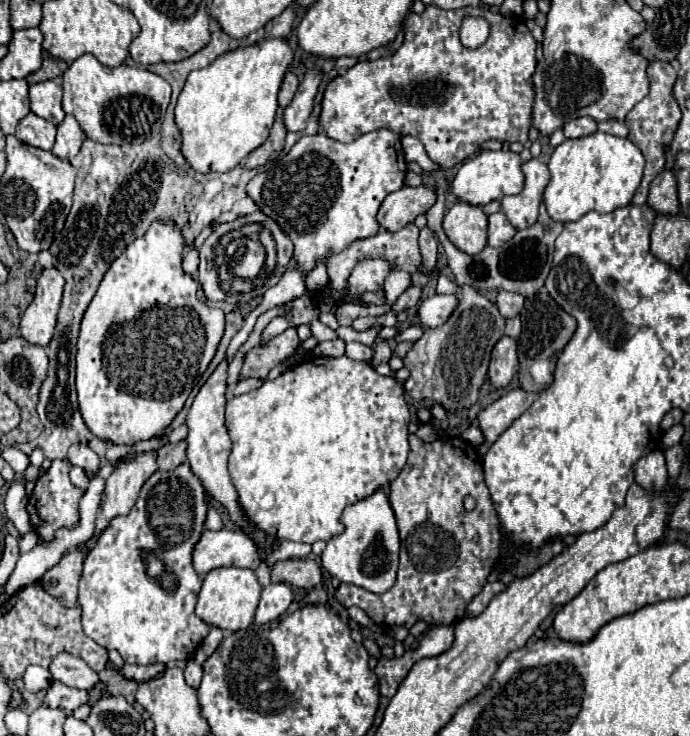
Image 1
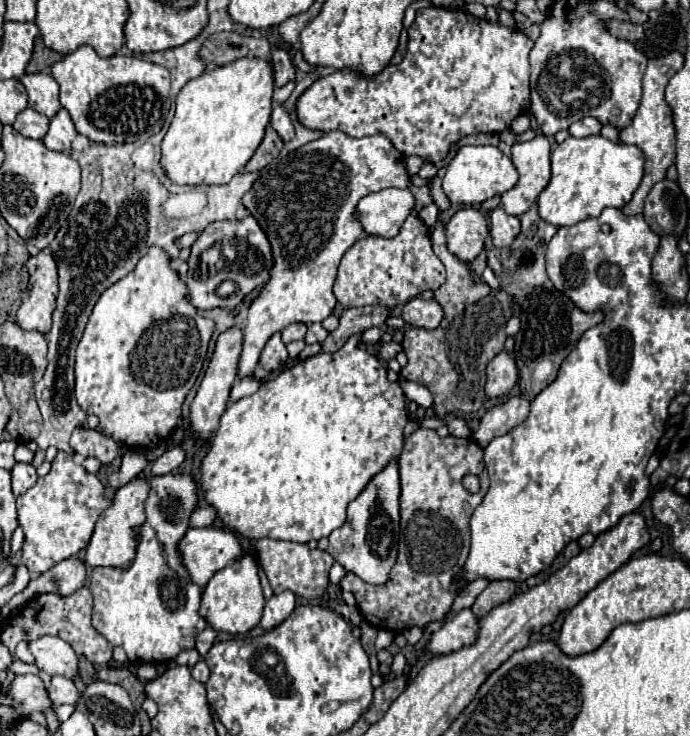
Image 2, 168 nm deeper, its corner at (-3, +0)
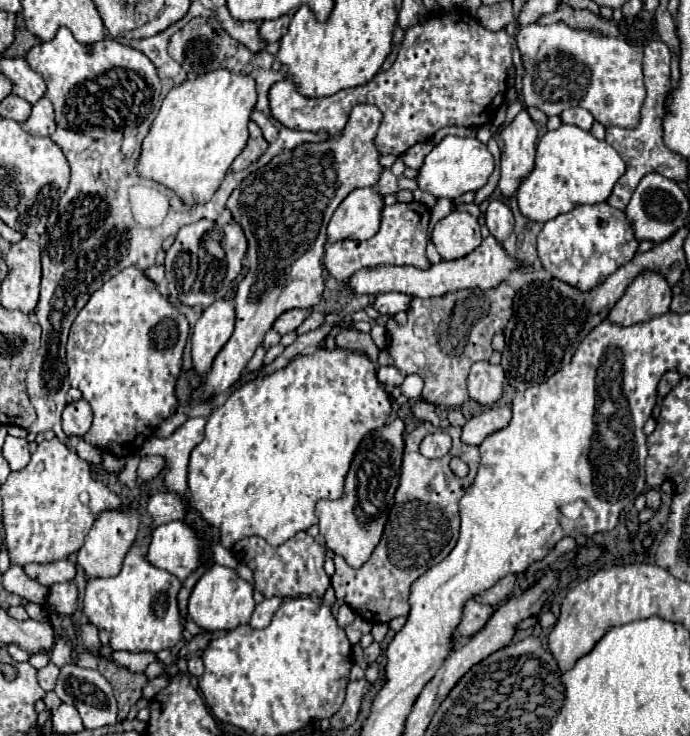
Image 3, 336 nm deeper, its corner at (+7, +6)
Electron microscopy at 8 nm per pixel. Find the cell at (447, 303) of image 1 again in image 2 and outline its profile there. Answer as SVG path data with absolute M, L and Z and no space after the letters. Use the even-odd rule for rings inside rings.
M413 298L403 306L403 318L417 328L437 328L443 322L443 308L435 300Z

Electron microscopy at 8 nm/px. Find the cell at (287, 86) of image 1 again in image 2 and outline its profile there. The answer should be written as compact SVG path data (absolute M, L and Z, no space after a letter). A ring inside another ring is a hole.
M273 48L271 52L271 62L273 62L273 76L275 76L275 86L285 86L287 82L295 82L295 66L285 50Z

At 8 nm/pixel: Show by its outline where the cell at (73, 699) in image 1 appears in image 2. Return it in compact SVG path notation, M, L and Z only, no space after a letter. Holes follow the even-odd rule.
M53 676L51 686L47 688L47 692L49 692L49 698L55 706L59 706L59 704L75 706L77 700L79 700L79 692L77 692L73 680L67 680L63 676Z

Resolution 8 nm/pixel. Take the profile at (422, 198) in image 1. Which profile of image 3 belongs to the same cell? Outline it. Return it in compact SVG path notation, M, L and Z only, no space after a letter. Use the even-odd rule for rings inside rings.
M373 188L353 190L333 214L327 228L327 244L339 240L369 240L381 224L383 198Z

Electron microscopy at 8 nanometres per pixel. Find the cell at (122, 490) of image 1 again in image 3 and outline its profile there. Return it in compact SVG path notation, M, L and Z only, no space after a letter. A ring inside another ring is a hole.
M133 508L125 510L113 510L113 512L103 512L89 534L85 536L85 544L77 552L77 564L85 570L85 578L109 578L117 576L121 572L121 564L129 548L139 536L139 512Z

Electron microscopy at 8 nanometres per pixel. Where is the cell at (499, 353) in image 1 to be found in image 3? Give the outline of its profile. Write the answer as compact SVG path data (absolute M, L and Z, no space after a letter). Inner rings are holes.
M477 362L471 366L467 386L471 400L481 406L493 406L503 394L505 372L501 366L493 366L489 362Z

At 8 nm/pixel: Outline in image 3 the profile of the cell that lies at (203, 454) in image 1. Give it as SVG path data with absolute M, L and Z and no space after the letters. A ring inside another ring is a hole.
M229 298L215 300L209 308L203 310L191 336L193 366L201 376L209 372L213 358L233 334L233 324L235 324L235 304Z

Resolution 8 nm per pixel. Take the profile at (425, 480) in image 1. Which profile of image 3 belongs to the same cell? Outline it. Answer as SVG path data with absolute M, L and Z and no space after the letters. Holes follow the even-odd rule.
M421 422L413 432L405 434L405 452L401 480L395 492L395 508L389 514L381 542L377 544L373 556L361 568L351 568L343 556L335 556L335 573L331 577L331 586L336 598L339 602L347 602L357 612L357 616L361 616L369 624L391 622L395 616L407 616L407 598L411 584L421 574L425 574L425 570L447 558L459 536L457 502L477 474L479 448L467 446L459 440L461 428L447 426L445 432L453 438L451 452L443 458L429 460L419 452L419 444L431 432L435 432L435 426L431 422ZM455 456L469 466L469 474L465 478L455 476L449 468L449 462Z

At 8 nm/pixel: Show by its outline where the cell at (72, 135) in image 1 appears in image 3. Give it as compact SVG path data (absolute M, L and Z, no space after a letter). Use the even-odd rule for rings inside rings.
M43 96L33 104L31 116L23 122L23 130L33 136L51 136L55 132L55 120L53 120L53 104Z

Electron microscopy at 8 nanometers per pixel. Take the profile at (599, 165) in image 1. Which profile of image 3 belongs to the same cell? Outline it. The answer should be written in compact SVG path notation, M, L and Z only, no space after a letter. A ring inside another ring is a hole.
M561 124L557 130L545 132L539 138L535 166L517 188L517 204L521 214L529 220L547 222L579 204L605 202L623 172L625 162L613 146L577 126Z

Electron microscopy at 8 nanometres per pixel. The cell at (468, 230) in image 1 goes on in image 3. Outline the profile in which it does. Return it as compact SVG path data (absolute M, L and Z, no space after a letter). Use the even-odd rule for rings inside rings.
M453 210L433 226L431 240L443 260L457 260L481 244L481 226L469 212Z

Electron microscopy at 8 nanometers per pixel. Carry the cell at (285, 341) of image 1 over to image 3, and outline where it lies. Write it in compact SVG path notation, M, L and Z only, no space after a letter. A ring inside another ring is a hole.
M293 308L293 310L287 310L283 312L275 324L273 324L273 330L277 330L279 334L287 334L287 332L293 332L303 320L307 318L307 310L299 310L299 308Z

